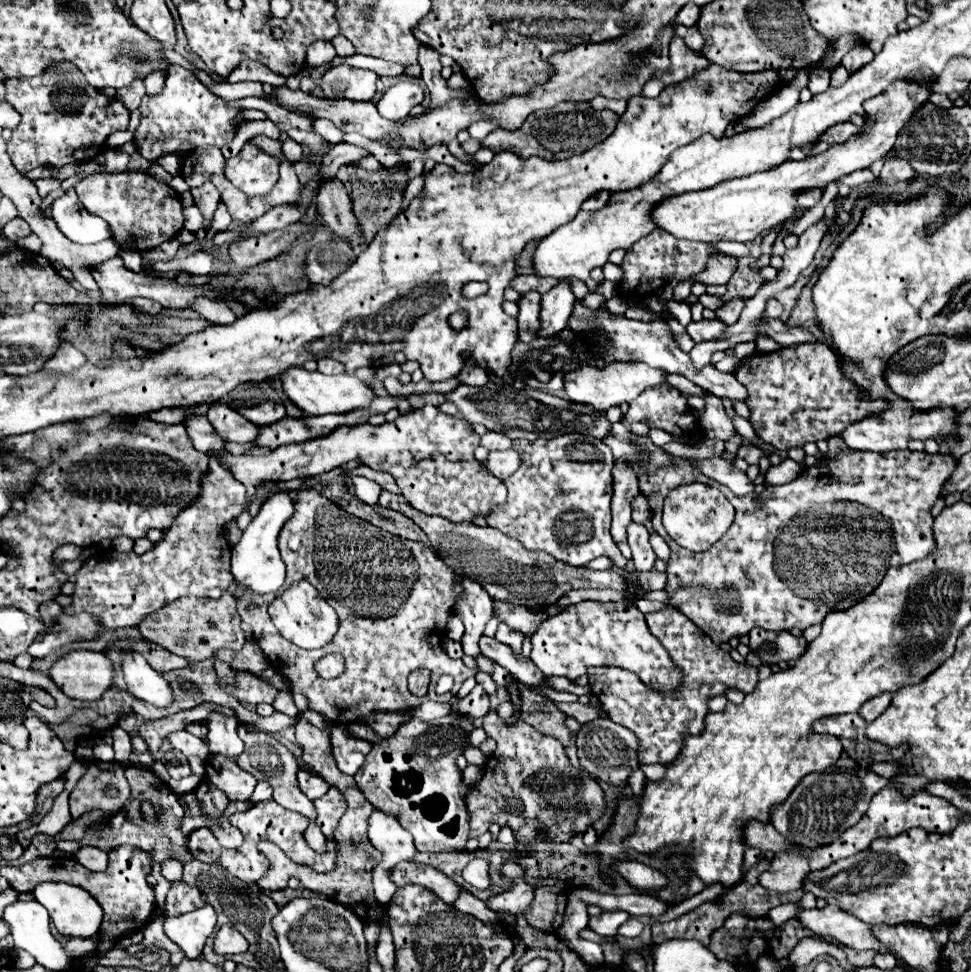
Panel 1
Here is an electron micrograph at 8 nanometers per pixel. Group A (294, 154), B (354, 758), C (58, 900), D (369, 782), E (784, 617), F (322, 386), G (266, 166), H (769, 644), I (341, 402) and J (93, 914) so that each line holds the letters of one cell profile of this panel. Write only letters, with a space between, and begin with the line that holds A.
A
B
C J
D
E
F I
G
H

